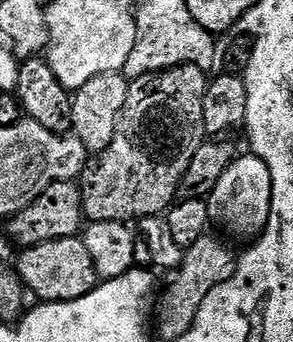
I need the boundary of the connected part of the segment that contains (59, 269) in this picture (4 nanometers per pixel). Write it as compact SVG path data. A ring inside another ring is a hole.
M71 236L61 240L51 240L45 244L35 244L19 253L18 271L25 289L28 288L40 302L68 304L95 290L98 283L94 258L86 250L83 239Z

